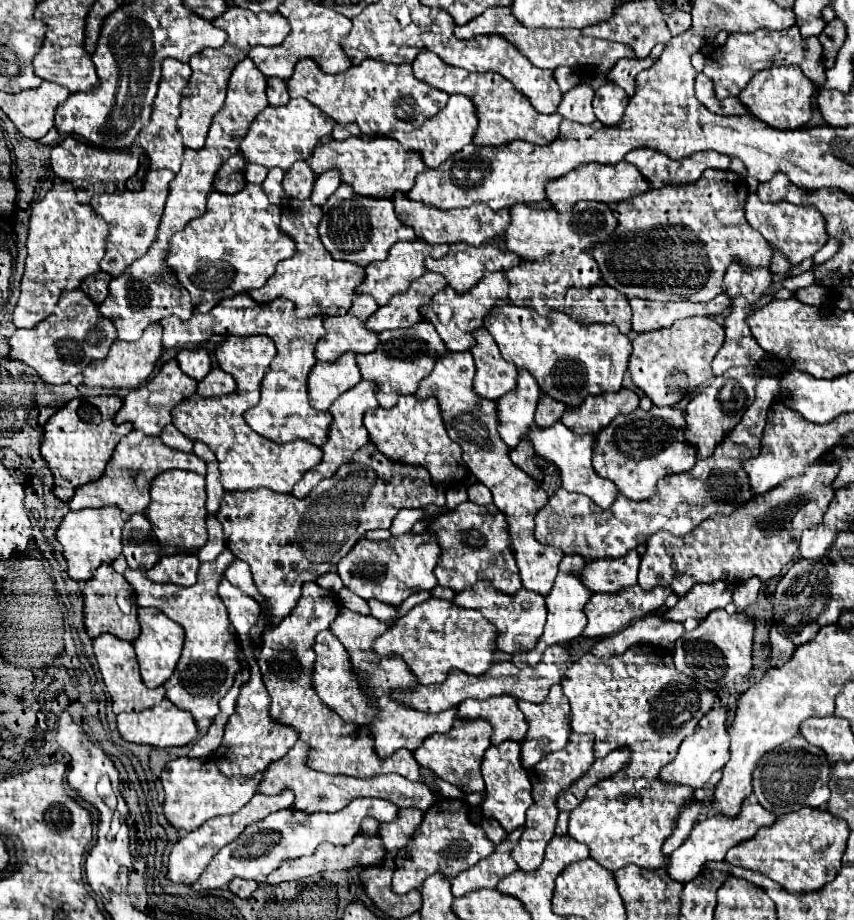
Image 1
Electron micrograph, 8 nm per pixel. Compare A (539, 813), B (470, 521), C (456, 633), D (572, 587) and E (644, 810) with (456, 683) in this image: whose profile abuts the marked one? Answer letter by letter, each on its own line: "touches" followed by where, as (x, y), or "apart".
A: apart
B: apart
C: touches (458, 670)
D: touches (540, 659)
E: touches (565, 672)

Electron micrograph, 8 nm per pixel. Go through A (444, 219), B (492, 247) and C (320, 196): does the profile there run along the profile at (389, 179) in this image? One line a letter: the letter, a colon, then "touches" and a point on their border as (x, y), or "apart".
A: touches (397, 192)
B: apart
C: touches (330, 168)

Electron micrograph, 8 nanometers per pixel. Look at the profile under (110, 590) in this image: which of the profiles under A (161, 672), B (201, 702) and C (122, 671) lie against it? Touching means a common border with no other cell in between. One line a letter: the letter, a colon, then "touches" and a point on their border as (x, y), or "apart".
A: touches (139, 625)
B: touches (132, 588)
C: touches (114, 635)

